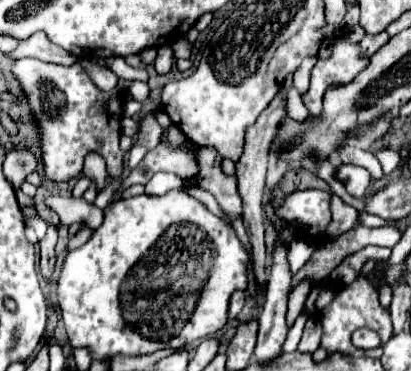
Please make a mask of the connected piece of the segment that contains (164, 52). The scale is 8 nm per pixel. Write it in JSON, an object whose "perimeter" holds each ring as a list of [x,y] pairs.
{"perimeter":[[[169,46],[159,48],[157,60],[155,60],[155,70],[159,74],[169,74],[171,72],[171,66],[173,66],[173,52],[171,52],[171,48]]]}

